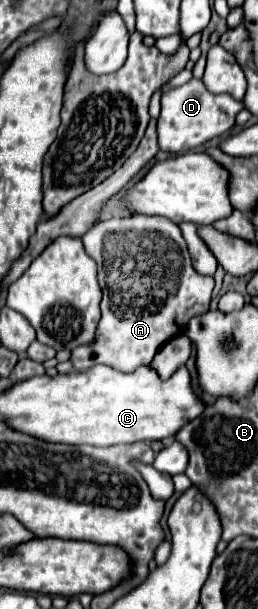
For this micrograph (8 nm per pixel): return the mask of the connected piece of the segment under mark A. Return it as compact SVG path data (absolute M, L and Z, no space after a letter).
M141 214L115 216L97 222L83 236L83 244L99 266L103 300L95 340L71 352L71 364L77 372L85 372L97 364L133 372L149 364L155 352L181 332L193 316L209 310L213 278L195 272L181 230L171 220Z

